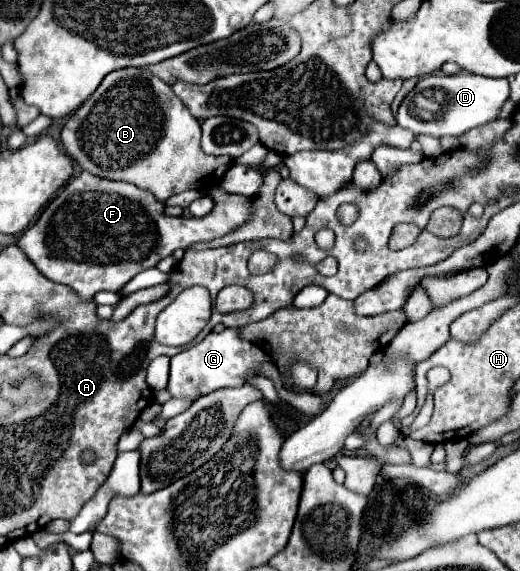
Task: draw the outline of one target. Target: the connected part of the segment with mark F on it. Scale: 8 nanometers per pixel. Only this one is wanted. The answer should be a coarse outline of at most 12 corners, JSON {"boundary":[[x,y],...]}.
{"boundary":[[88,171],[18,247],[82,299],[252,217],[212,191],[204,217]]}

